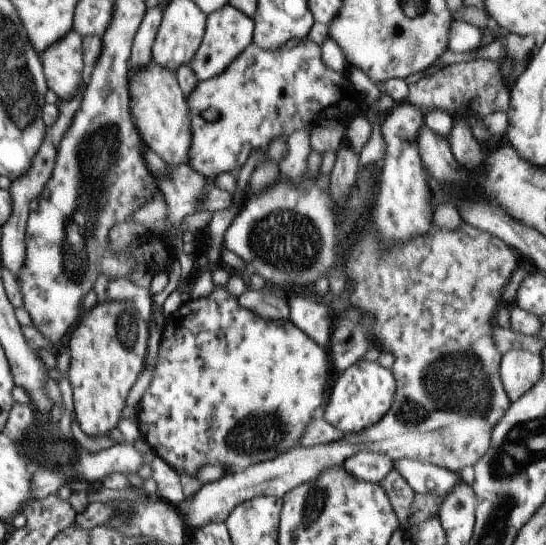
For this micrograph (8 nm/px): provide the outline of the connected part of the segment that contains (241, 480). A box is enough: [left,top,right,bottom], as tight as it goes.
[174,221,517,529]

